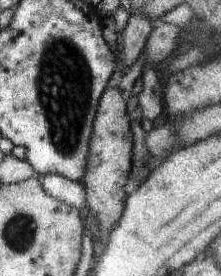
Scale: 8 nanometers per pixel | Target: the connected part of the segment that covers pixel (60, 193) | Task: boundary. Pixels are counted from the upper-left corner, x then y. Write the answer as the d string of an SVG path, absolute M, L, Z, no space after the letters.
M42 173L43 177L40 176L38 174L36 177L40 181L42 189L50 197L54 197L70 207L76 207L85 217L88 212L88 199L86 199L86 187L82 185L81 181L72 181L72 179L58 173Z

